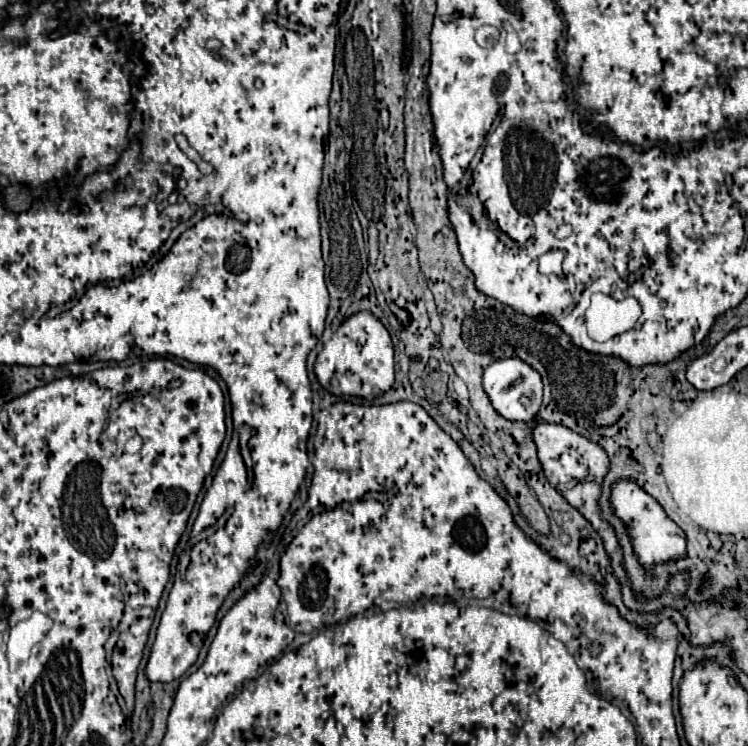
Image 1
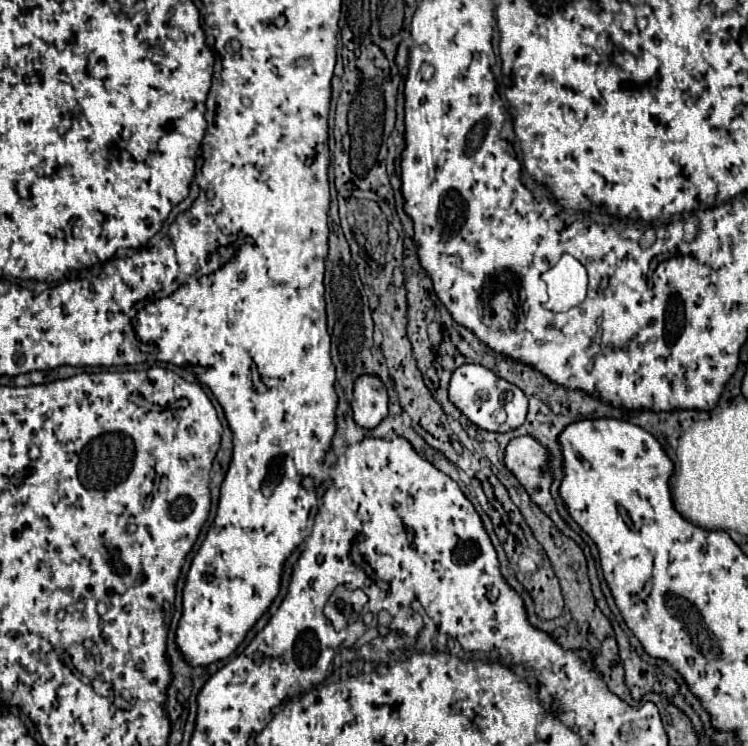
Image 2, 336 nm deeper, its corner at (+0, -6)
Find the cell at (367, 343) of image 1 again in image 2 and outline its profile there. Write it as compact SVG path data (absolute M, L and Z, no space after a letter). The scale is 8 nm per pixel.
M364 375L354 385L354 419L364 429L374 429L388 413L388 395L380 379Z

